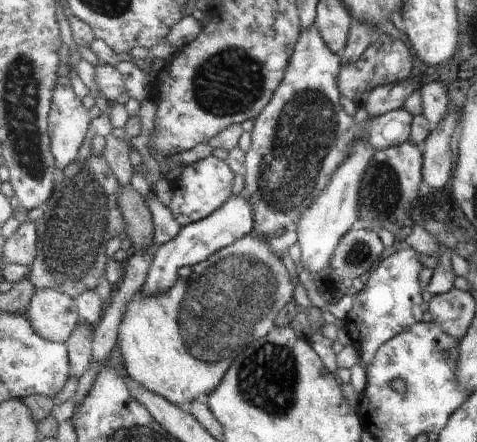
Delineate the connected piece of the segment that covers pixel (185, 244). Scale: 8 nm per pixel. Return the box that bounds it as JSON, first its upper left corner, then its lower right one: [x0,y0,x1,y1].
[141,190,254,295]

